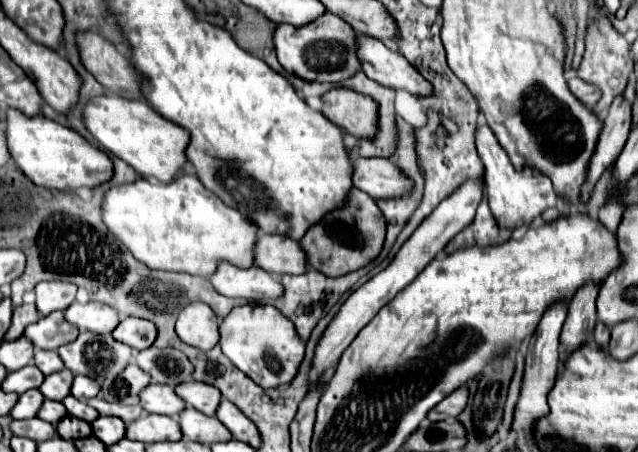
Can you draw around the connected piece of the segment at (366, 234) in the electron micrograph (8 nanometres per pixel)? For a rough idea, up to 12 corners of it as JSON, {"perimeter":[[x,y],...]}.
{"perimeter":[[376,201],[346,207],[310,227],[308,263],[342,277],[374,261],[386,237]]}

